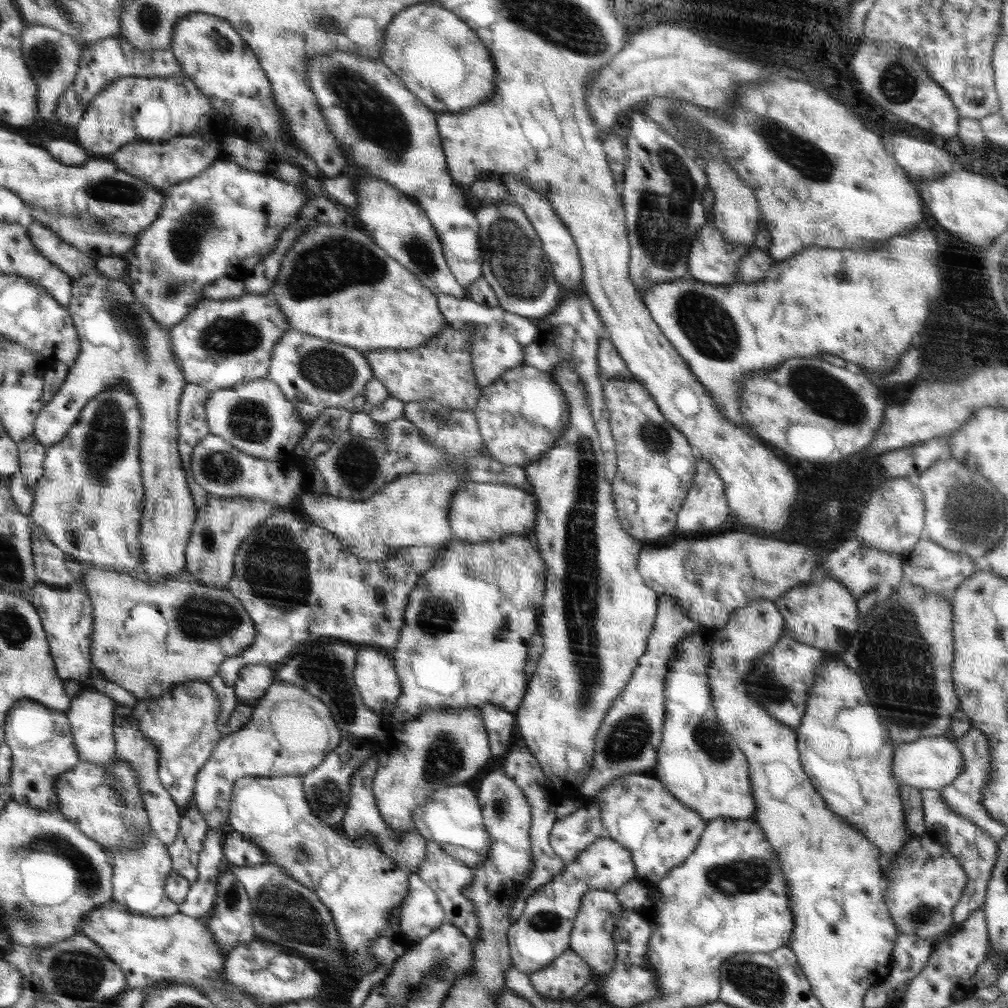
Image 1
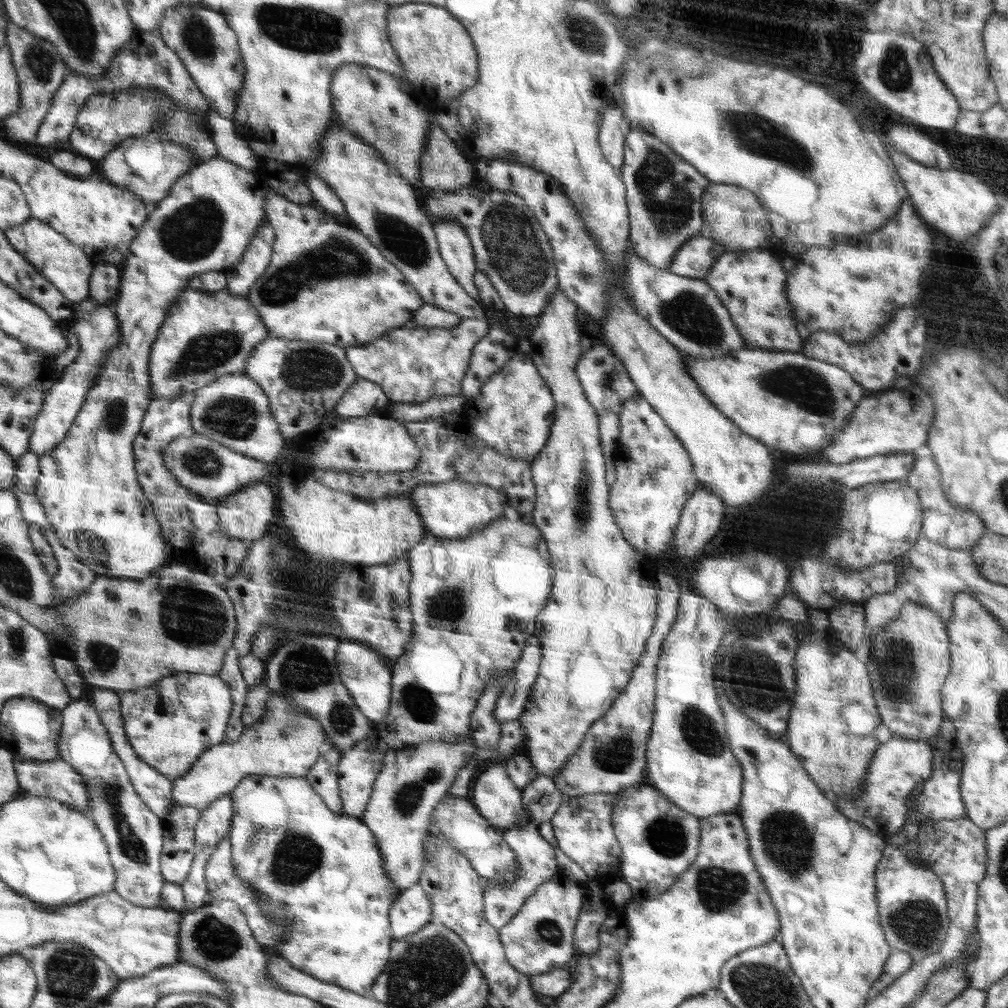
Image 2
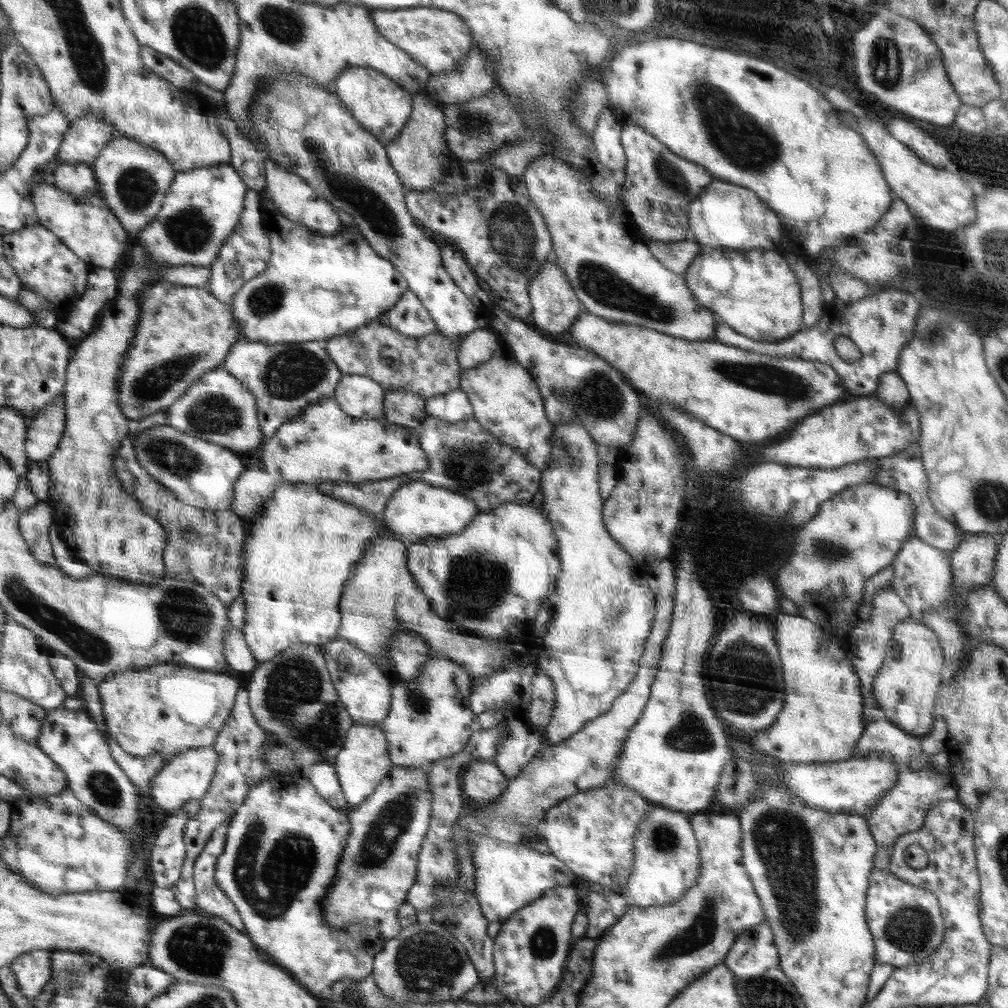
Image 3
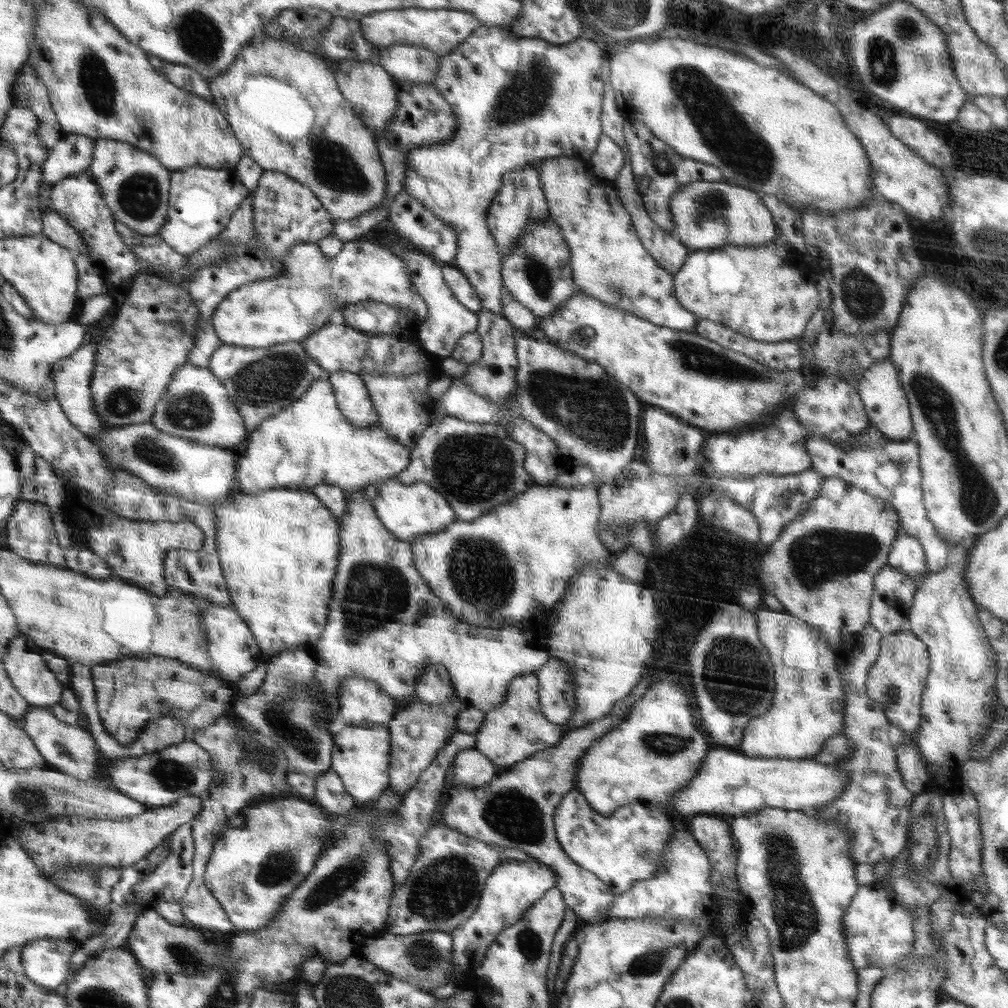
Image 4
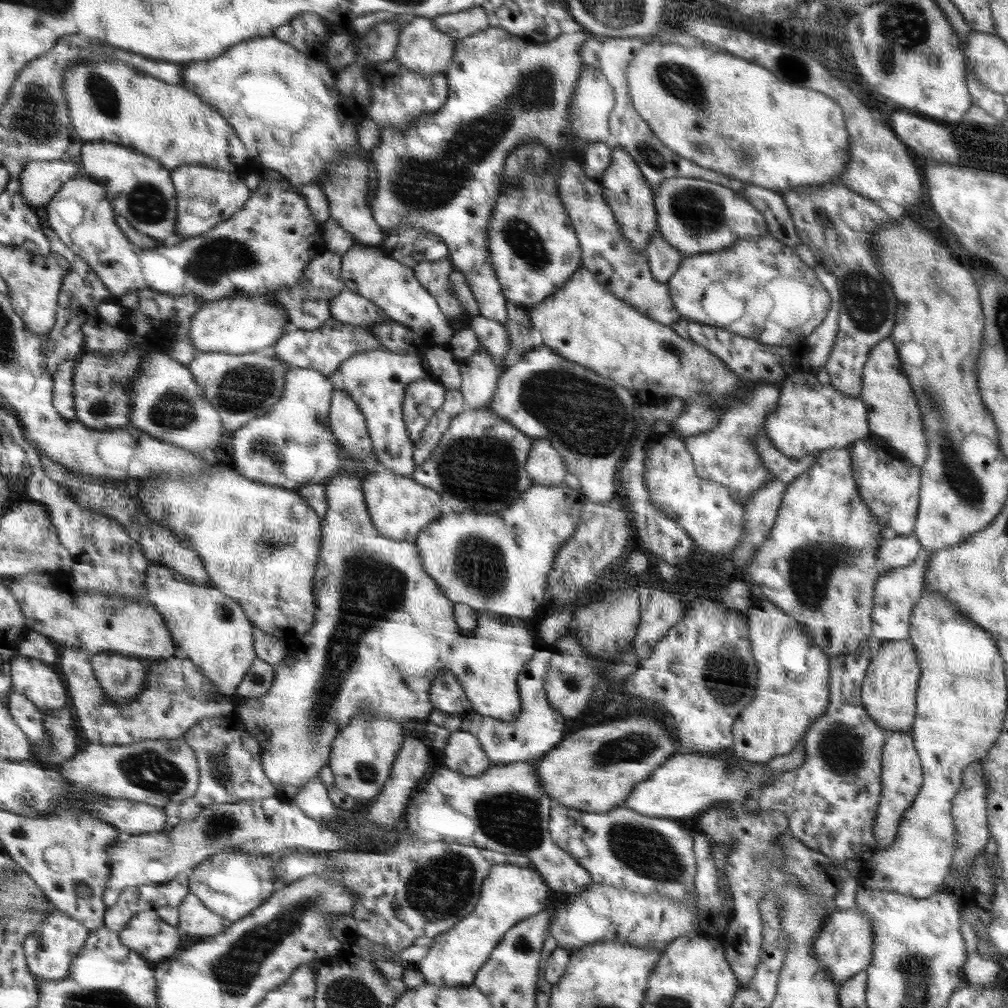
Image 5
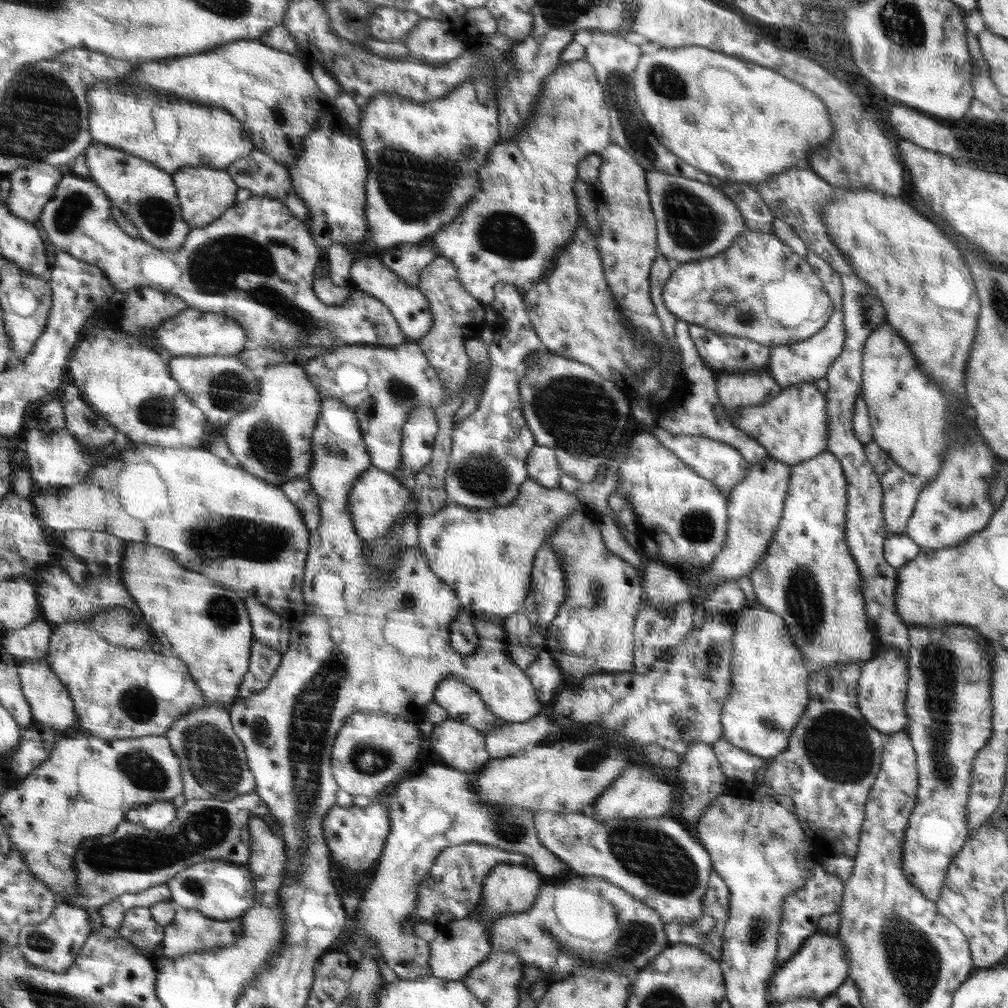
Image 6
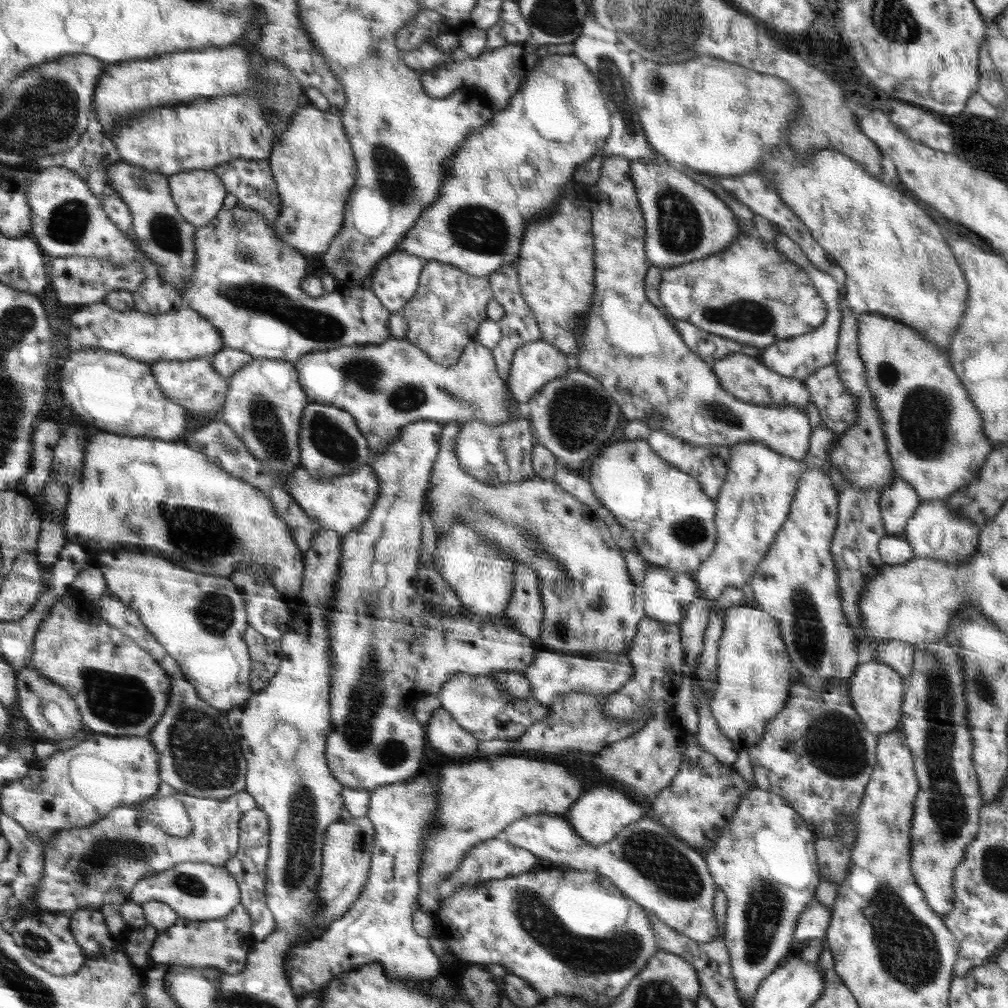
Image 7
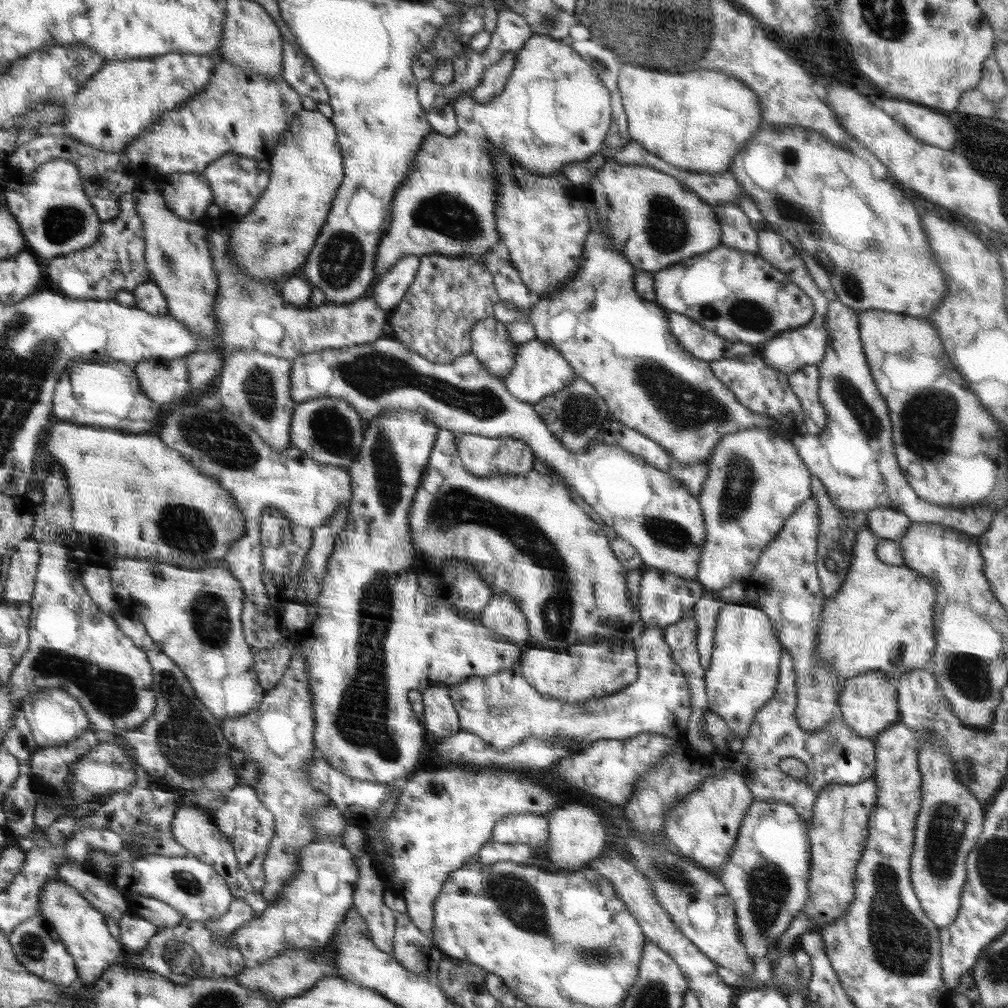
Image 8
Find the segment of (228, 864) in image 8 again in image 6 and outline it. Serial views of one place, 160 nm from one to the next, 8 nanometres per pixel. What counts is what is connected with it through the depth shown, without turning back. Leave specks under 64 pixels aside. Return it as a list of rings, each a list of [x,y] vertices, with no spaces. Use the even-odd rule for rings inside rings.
[[[162,801],[133,807],[127,811],[126,818],[144,828],[160,831],[175,822],[177,813],[173,801]]]

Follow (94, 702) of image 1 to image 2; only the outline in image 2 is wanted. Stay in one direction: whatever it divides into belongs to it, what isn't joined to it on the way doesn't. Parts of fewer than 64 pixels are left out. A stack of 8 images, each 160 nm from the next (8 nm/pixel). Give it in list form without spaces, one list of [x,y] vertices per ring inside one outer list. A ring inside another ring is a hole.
[[[90,697],[71,701],[61,713],[60,759],[72,765],[84,778],[90,796],[89,814],[103,833],[111,863],[117,872],[115,891],[141,907],[163,906],[163,884],[166,883],[162,873],[163,846],[166,843],[163,821],[135,791],[125,764],[115,752],[107,726],[100,721],[100,714],[96,713]]]

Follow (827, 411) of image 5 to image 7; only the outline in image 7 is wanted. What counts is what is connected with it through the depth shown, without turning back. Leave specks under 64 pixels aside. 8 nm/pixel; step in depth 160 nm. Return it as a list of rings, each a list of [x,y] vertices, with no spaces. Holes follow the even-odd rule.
[[[613,154],[608,158],[603,159],[602,174],[599,181],[595,184],[598,188],[598,194],[600,194],[600,200],[597,203],[591,205],[591,226],[592,233],[595,236],[595,288],[596,296],[592,296],[592,308],[588,309],[587,317],[581,324],[581,345],[577,355],[572,360],[574,367],[588,373],[588,375],[599,380],[599,383],[606,388],[606,391],[610,393],[612,400],[623,409],[624,418],[628,420],[641,420],[645,422],[650,428],[654,430],[665,430],[669,434],[681,438],[686,443],[692,446],[706,446],[710,444],[712,447],[728,447],[741,440],[756,441],[765,444],[766,446],[779,452],[781,455],[792,457],[793,459],[802,461],[806,456],[808,445],[811,439],[812,428],[810,427],[810,420],[808,419],[807,412],[802,412],[797,406],[791,404],[783,404],[783,406],[762,406],[757,404],[750,404],[749,402],[737,399],[731,392],[728,392],[716,377],[712,370],[712,364],[704,359],[701,359],[695,352],[688,348],[688,345],[682,340],[679,332],[675,328],[675,325],[670,317],[664,314],[660,309],[653,306],[648,299],[646,299],[645,292],[645,276],[650,268],[650,263],[646,261],[646,247],[644,247],[644,238],[646,238],[646,229],[644,229],[645,217],[642,211],[639,209],[639,200],[636,198],[635,184],[631,179],[631,161],[623,156]]]

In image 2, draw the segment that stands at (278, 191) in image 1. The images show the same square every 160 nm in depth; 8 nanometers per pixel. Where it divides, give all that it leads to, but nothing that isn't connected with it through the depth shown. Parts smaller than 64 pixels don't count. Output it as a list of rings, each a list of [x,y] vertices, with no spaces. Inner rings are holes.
[[[216,156],[200,162],[198,166],[192,168],[190,172],[182,175],[172,186],[171,190],[165,197],[155,205],[147,218],[147,222],[143,224],[142,230],[136,237],[135,242],[131,244],[131,249],[126,256],[126,266],[122,272],[119,294],[117,295],[118,306],[116,306],[116,316],[119,319],[119,327],[121,330],[122,339],[104,357],[102,368],[98,372],[98,381],[93,384],[90,392],[87,394],[87,399],[83,402],[79,414],[72,423],[70,430],[67,432],[66,438],[60,442],[55,450],[43,454],[39,458],[40,476],[37,480],[37,485],[34,494],[38,497],[39,503],[43,506],[46,512],[48,522],[56,531],[57,537],[61,543],[71,550],[77,559],[85,564],[89,569],[92,569],[99,576],[112,576],[116,578],[128,579],[145,579],[156,574],[156,571],[166,563],[165,540],[162,536],[162,525],[159,520],[156,520],[154,510],[151,508],[150,498],[143,491],[142,485],[139,483],[138,470],[135,468],[135,453],[134,440],[136,435],[142,430],[142,422],[147,408],[151,404],[149,398],[149,384],[151,381],[151,350],[154,346],[156,338],[158,338],[159,328],[163,326],[164,319],[167,313],[171,311],[174,300],[178,300],[188,286],[190,280],[196,276],[203,275],[208,272],[223,272],[227,271],[240,264],[240,260],[244,260],[244,251],[248,250],[252,244],[252,238],[256,236],[258,228],[268,223],[266,215],[266,200],[263,200],[267,191],[273,191],[262,181],[254,180],[252,171],[242,168],[240,165],[234,164],[230,160],[226,160]]]

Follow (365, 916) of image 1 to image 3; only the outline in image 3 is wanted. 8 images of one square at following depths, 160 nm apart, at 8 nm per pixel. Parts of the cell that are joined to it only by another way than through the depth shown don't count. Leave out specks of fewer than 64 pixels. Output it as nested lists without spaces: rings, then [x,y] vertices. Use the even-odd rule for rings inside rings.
[[[294,771],[288,773],[286,776],[274,776],[268,778],[268,781],[252,787],[248,792],[246,798],[243,800],[243,804],[235,812],[234,818],[230,819],[227,823],[227,842],[224,848],[223,855],[220,856],[219,862],[215,866],[215,881],[220,888],[226,892],[227,897],[233,906],[236,907],[241,921],[244,925],[244,932],[251,937],[251,940],[256,946],[264,953],[265,957],[269,958],[275,964],[284,968],[289,972],[304,988],[320,997],[328,992],[332,983],[335,983],[340,979],[350,979],[351,981],[359,981],[366,978],[368,975],[372,975],[374,971],[375,956],[382,950],[383,944],[386,943],[383,934],[380,934],[379,930],[370,926],[362,926],[357,922],[349,924],[348,928],[341,928],[341,930],[335,930],[331,928],[329,924],[323,918],[323,910],[321,910],[321,900],[324,895],[327,895],[327,890],[335,879],[336,871],[340,860],[343,859],[344,851],[348,846],[348,835],[351,832],[350,817],[347,815],[347,811],[340,811],[332,808],[323,796],[319,795],[318,790],[308,780],[308,776],[301,771]]]

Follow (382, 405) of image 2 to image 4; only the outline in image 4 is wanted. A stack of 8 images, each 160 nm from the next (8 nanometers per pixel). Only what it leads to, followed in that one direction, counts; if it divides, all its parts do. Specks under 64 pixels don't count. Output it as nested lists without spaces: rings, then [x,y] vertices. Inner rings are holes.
[[[339,371],[330,374],[327,381],[335,391],[340,412],[352,425],[357,428],[371,428],[378,423],[379,415],[360,374]]]

